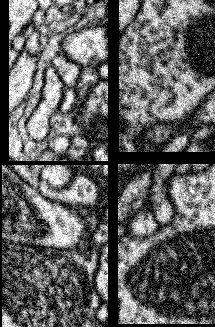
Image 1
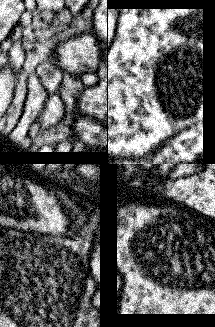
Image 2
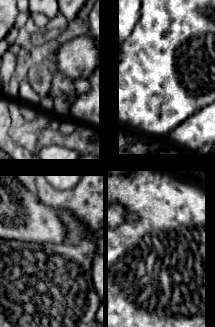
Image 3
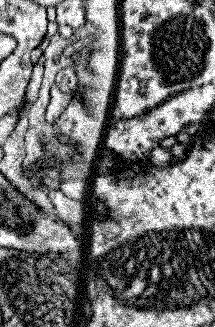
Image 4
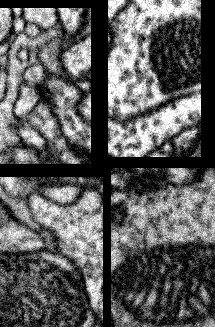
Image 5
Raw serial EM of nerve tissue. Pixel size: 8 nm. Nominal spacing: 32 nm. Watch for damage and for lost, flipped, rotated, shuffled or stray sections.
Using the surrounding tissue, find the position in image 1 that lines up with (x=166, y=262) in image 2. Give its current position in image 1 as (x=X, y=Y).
(x=160, y=290)

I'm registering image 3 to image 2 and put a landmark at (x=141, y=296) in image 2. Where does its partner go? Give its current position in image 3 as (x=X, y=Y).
(x=122, y=319)

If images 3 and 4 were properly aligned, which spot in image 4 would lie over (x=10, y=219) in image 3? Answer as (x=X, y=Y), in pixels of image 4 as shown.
(x=26, y=232)

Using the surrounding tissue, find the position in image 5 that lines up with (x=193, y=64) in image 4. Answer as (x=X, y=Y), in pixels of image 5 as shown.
(x=195, y=68)

